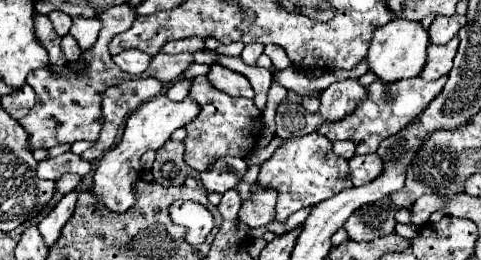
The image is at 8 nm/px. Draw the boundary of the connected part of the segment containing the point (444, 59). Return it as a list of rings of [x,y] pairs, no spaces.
[[[458,37],[450,39],[446,45],[434,45],[430,43],[428,47],[428,61],[426,67],[422,69],[420,77],[424,81],[436,81],[442,75],[448,75],[452,69],[452,59],[458,49]]]

